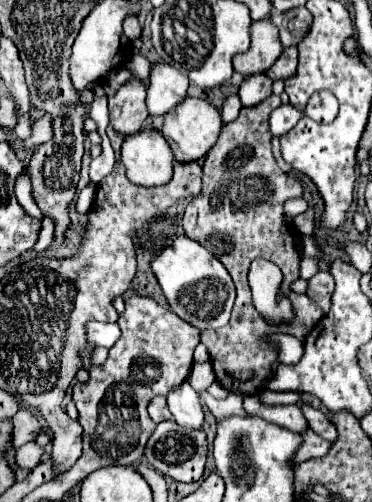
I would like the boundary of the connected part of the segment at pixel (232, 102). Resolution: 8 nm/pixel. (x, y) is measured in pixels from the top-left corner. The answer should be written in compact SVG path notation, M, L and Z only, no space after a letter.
M232 94L231 96L228 96L228 98L224 100L222 108L220 108L222 122L226 124L226 122L230 122L230 120L236 120L236 116L238 116L240 108L242 108L242 104L240 104L240 98L238 98L238 94Z

